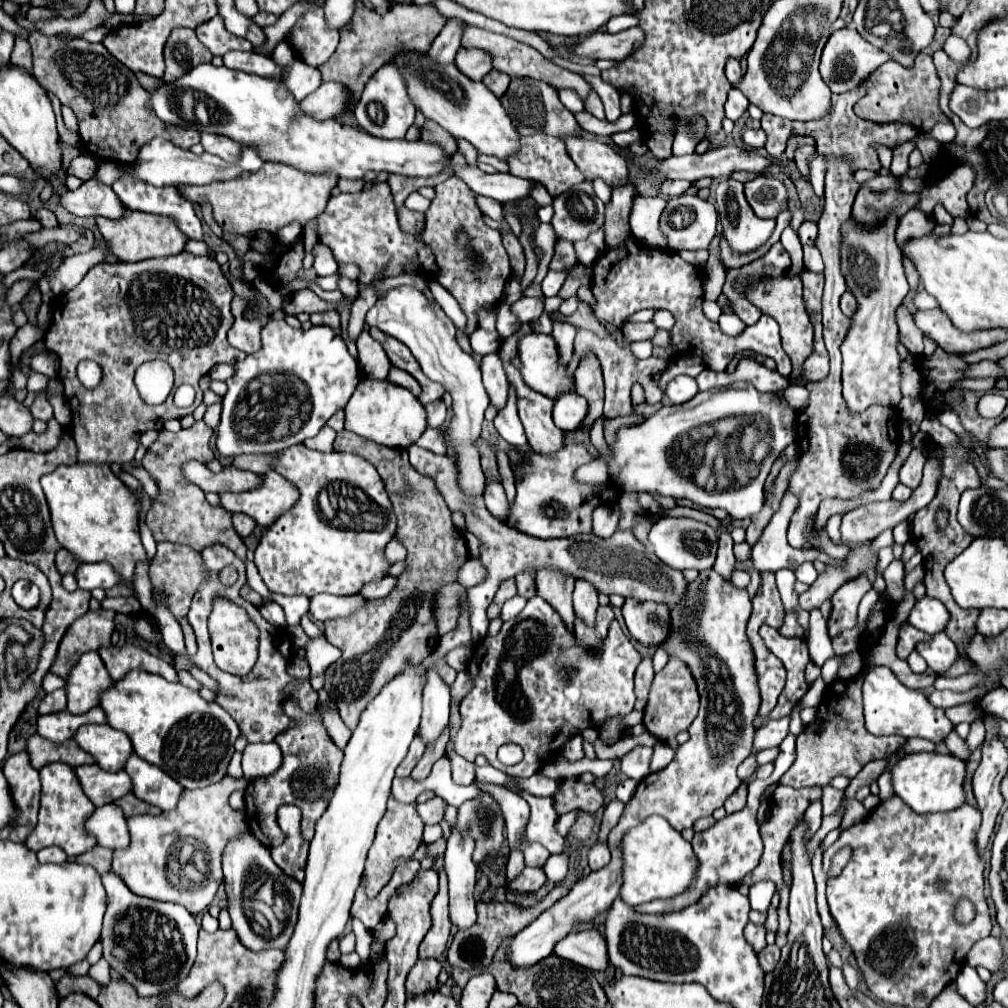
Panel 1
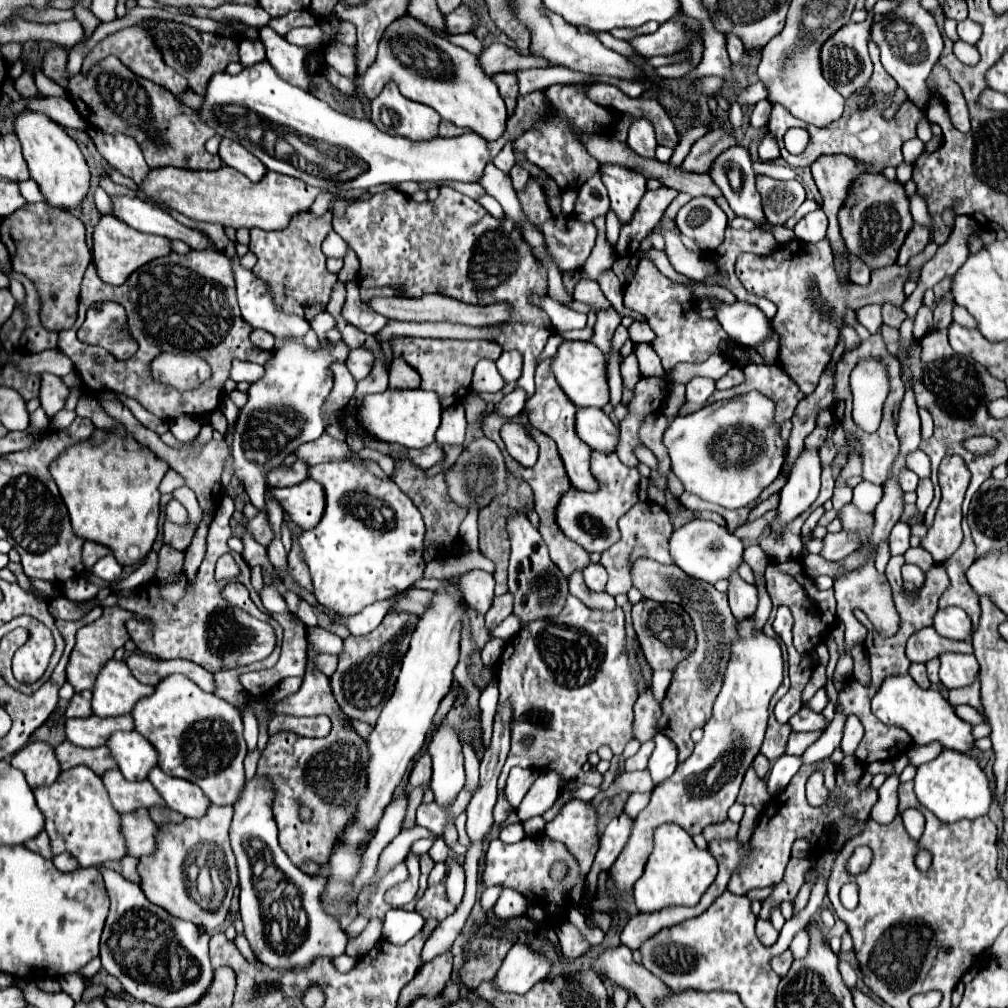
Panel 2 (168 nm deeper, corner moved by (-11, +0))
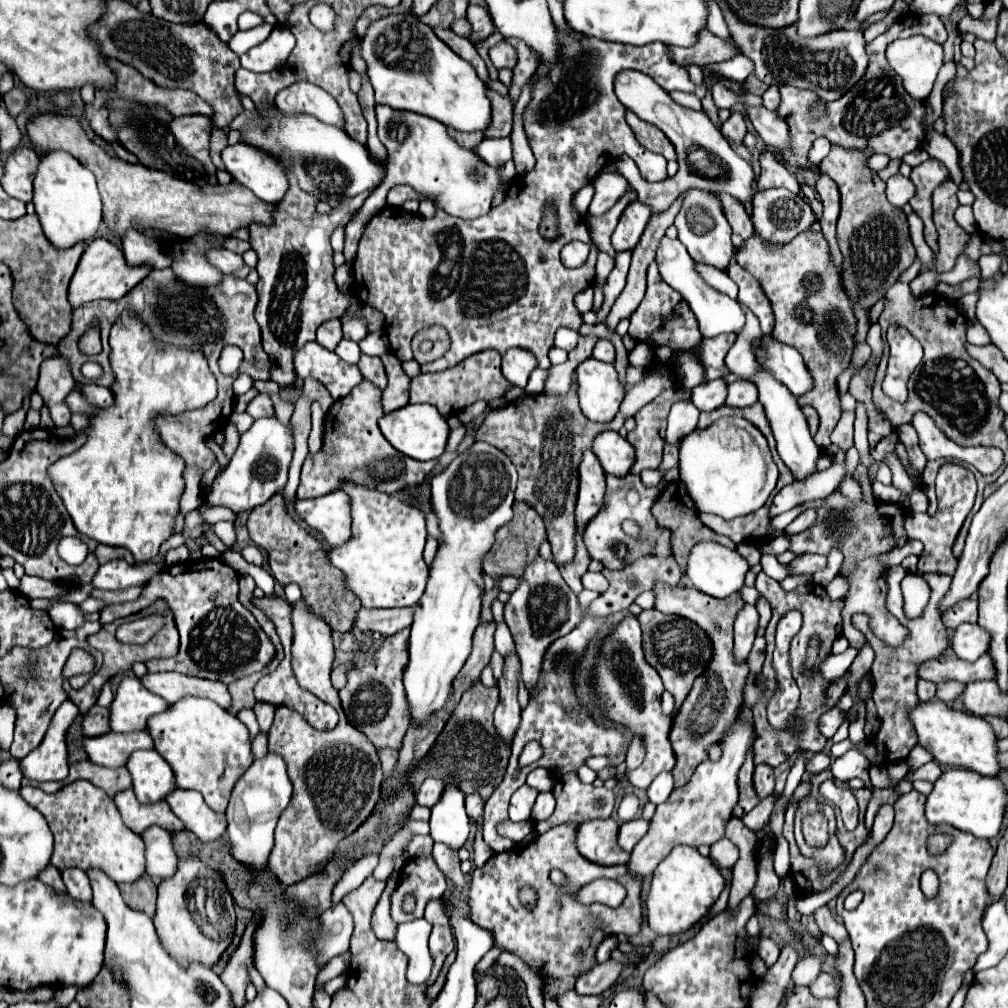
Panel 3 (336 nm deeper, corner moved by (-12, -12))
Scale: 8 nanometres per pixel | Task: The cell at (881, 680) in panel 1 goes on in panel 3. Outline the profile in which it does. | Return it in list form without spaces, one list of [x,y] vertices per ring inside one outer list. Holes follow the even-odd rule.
[[[935,698],[931,702],[921,702],[917,708],[913,708],[911,720],[917,730],[919,744],[925,746],[941,766],[967,768],[979,772],[981,776],[999,776],[1005,770],[997,760],[999,750],[993,726],[983,718],[973,716],[965,710],[949,708],[945,702]]]

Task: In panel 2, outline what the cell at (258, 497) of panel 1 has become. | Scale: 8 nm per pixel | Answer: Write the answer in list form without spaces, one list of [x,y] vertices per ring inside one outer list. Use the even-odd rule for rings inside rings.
[[[310,478],[288,488],[274,488],[270,498],[280,504],[284,514],[302,530],[314,528],[324,512],[324,490]]]

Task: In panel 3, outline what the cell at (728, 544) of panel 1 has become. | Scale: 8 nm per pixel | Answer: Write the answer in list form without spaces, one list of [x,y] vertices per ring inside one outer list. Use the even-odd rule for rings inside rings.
[[[745,606],[737,614],[737,620],[735,620],[735,648],[733,648],[733,654],[735,654],[737,664],[747,660],[747,656],[751,652],[751,646],[753,646],[753,640],[755,640],[757,626],[759,626],[757,608],[755,606]]]

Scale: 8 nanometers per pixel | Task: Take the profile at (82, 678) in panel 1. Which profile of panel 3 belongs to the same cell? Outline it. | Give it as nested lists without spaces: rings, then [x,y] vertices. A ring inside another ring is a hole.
[[[125,676],[117,688],[111,704],[111,730],[113,732],[139,732],[147,730],[147,720],[153,714],[169,710],[171,704],[161,696],[149,692],[139,678]]]

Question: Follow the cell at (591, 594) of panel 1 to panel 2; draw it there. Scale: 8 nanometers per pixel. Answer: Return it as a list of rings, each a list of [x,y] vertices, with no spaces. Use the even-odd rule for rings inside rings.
[[[590,564],[588,568],[584,568],[584,582],[592,592],[604,592],[606,582],[608,582],[608,572],[602,564]]]

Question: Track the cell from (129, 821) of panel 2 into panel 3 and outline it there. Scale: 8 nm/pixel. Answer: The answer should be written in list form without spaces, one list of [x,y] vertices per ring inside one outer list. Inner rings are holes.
[[[149,828],[143,834],[147,848],[147,874],[151,878],[169,878],[177,872],[177,854],[173,850],[171,834],[163,828]]]

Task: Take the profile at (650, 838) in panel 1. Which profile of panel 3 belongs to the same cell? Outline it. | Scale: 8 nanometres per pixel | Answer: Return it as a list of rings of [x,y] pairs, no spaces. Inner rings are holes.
[[[677,846],[657,866],[647,896],[647,922],[657,934],[681,934],[701,922],[725,888],[725,880],[711,858],[705,858],[691,846]]]

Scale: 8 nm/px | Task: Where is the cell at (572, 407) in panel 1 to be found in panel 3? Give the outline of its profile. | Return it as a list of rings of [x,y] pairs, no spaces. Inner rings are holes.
[[[611,430],[601,432],[597,436],[597,440],[593,442],[593,452],[597,454],[603,470],[619,478],[629,474],[635,462],[635,448],[625,438]]]

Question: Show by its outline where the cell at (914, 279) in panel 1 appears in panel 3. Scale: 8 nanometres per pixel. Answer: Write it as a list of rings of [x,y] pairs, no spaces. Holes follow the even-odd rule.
[[[811,230],[793,238],[791,244],[785,244],[783,248],[763,244],[757,236],[753,236],[745,240],[745,246],[737,252],[737,264],[759,280],[771,302],[775,314],[775,326],[771,336],[777,342],[789,344],[797,352],[801,352],[807,368],[813,372],[813,392],[809,392],[809,396],[801,396],[799,404],[809,404],[819,412],[821,424],[813,438],[815,444],[825,450],[827,446],[831,446],[829,436],[841,416],[837,376],[851,362],[851,352],[855,344],[853,334],[857,330],[853,304],[847,298],[841,286],[841,276],[831,262],[829,244],[821,232]]]

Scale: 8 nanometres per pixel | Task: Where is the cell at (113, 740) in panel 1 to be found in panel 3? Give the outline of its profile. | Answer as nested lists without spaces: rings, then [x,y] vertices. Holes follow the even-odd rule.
[[[157,750],[133,752],[127,762],[127,770],[133,776],[133,790],[141,804],[161,802],[177,790],[173,770]]]

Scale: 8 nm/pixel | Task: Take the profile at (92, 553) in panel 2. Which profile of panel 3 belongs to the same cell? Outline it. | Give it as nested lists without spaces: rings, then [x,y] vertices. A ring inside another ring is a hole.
[[[99,544],[99,546],[97,546],[97,560],[99,560],[101,564],[105,564],[107,560],[113,560],[113,558],[125,558],[129,564],[135,564],[135,560],[133,560],[133,554],[131,554],[127,548],[103,546],[103,544]]]

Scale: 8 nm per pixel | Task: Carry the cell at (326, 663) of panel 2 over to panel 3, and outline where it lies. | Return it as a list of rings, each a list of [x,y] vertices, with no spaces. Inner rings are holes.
[[[351,660],[351,662],[345,664],[345,666],[337,666],[337,668],[333,668],[333,672],[331,672],[331,680],[333,680],[333,686],[335,686],[337,690],[341,690],[341,688],[347,684],[347,672],[349,672],[353,666],[355,666],[355,662]]]

